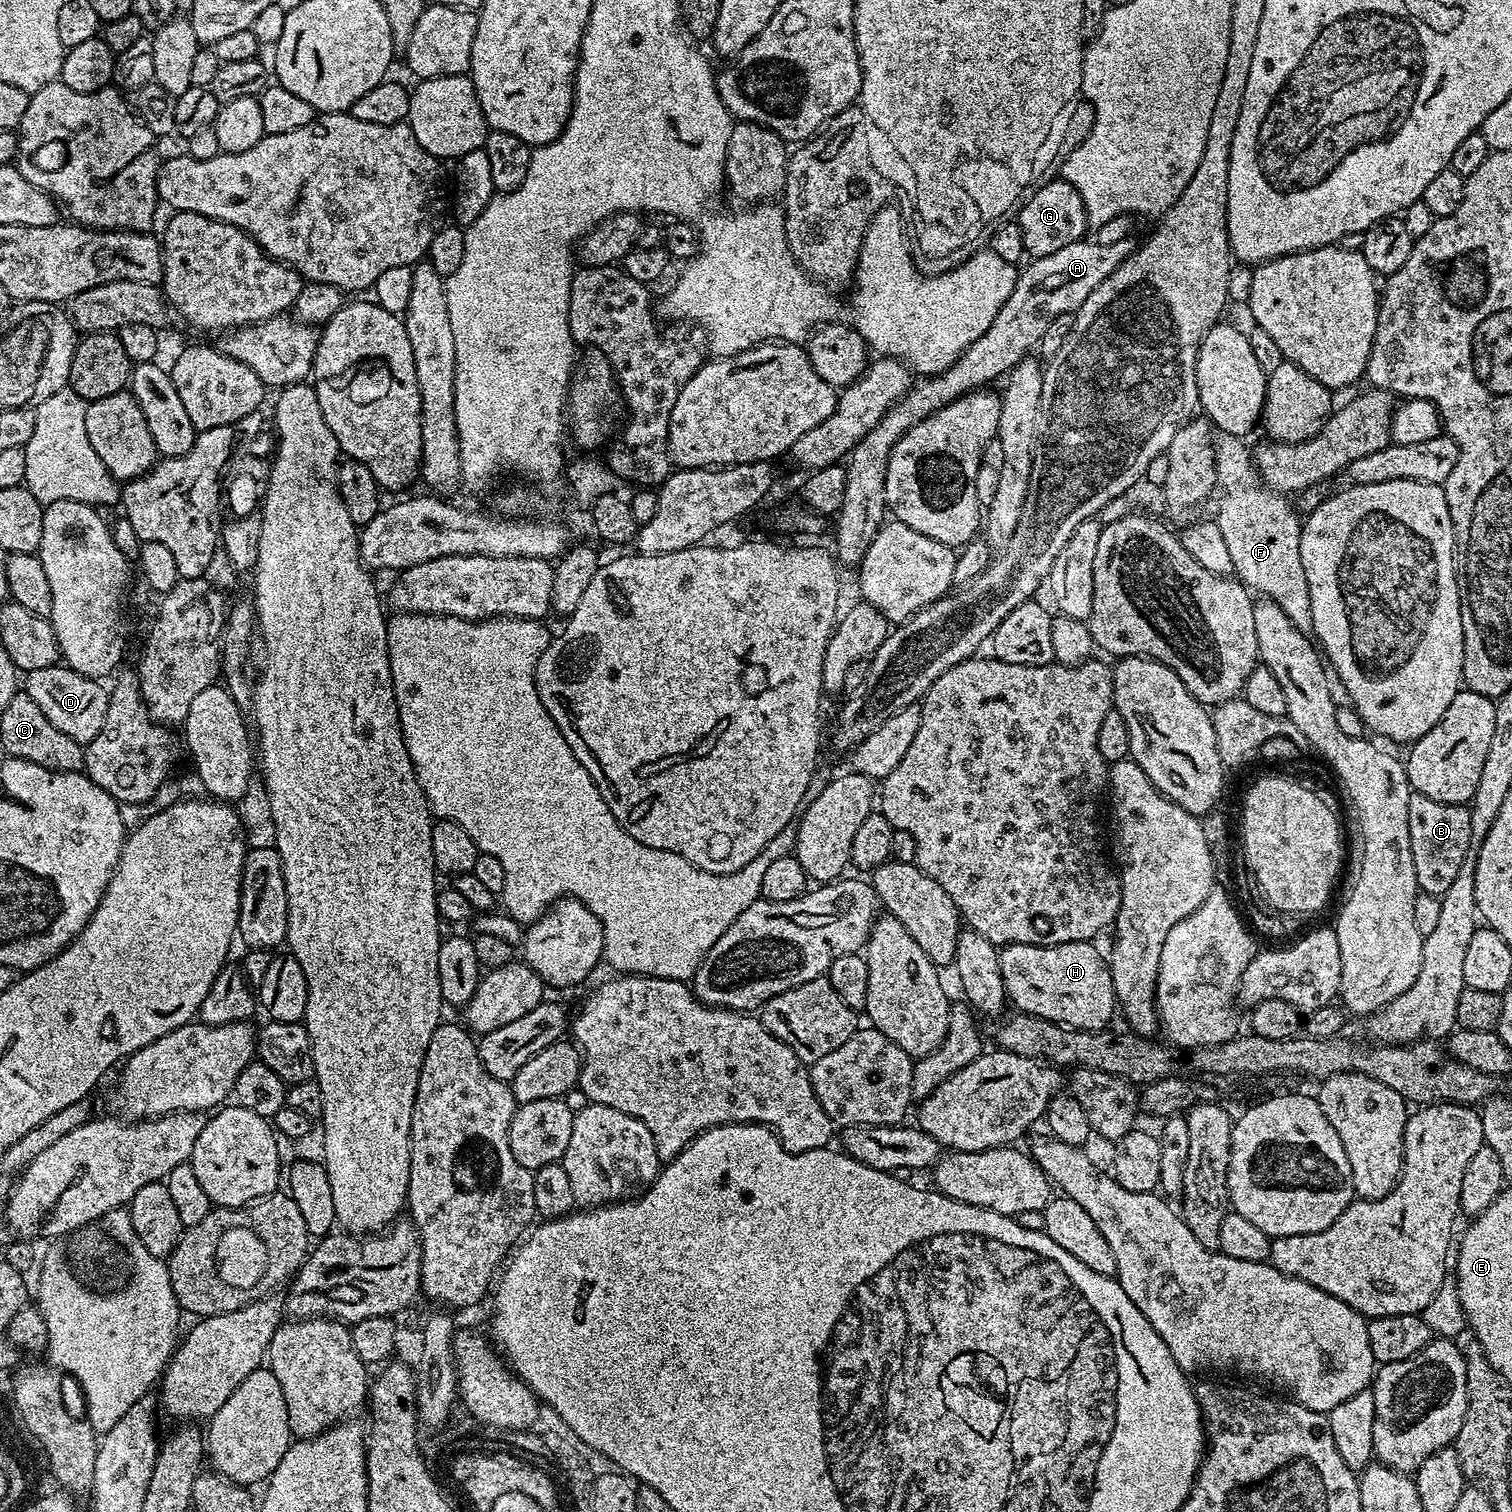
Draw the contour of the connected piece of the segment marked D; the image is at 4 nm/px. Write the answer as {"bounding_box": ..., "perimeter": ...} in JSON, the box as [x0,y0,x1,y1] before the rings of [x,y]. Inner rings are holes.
{"bounding_box":[26,666,109,744],"perimeter":[[[46,666],[42,670],[27,673],[26,691],[34,703],[42,709],[42,714],[62,730],[62,734],[70,734],[80,744],[88,744],[102,730],[102,722],[106,722],[106,706],[108,705],[109,689],[104,688],[99,679],[78,674],[72,668],[61,666]]]}

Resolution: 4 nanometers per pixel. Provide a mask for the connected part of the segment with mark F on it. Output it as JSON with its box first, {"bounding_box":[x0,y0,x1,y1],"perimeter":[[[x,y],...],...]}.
{"bounding_box":[1214,435,1311,633],"perimeter":[[[1226,435],[1215,441],[1216,482],[1219,491],[1224,491],[1224,497],[1220,500],[1220,513],[1215,513],[1214,519],[1230,549],[1232,571],[1235,579],[1245,588],[1282,606],[1286,618],[1290,618],[1298,630],[1311,633],[1310,592],[1300,553],[1301,517],[1294,508],[1292,513],[1291,506],[1284,501],[1287,499],[1281,493],[1264,487],[1250,448],[1248,452],[1244,443],[1239,436]]]}

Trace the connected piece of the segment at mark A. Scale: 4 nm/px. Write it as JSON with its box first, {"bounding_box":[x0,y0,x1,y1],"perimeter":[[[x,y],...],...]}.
{"bounding_box":[834,238,1134,565],"perimeter":[[[1091,238],[1075,240],[1070,246],[1062,246],[1058,254],[1038,258],[1029,263],[1029,268],[1019,273],[1016,285],[1006,298],[998,318],[990,322],[990,330],[975,340],[955,362],[937,376],[917,379],[905,396],[889,408],[888,413],[878,421],[856,444],[846,467],[846,494],[842,498],[836,523],[836,552],[834,556],[841,565],[859,565],[866,554],[874,534],[886,520],[886,470],[896,443],[919,421],[925,420],[940,408],[954,403],[960,396],[983,389],[991,380],[1007,377],[1015,364],[1025,359],[1028,352],[1039,345],[1042,334],[1054,318],[1074,314],[1090,298],[1090,294],[1119,264],[1134,251],[1134,244],[1128,240],[1112,240],[1109,244],[1095,244]]]}

